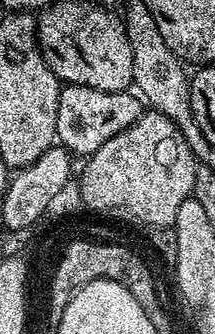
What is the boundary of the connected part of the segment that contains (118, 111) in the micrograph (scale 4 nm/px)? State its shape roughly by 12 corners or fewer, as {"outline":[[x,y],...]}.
{"outline":[[65,84],[57,140],[88,157],[141,117],[129,90]]}

